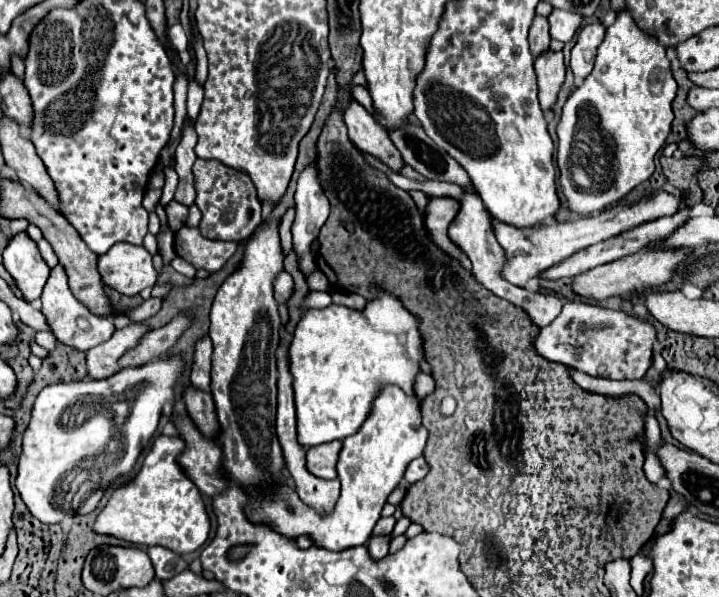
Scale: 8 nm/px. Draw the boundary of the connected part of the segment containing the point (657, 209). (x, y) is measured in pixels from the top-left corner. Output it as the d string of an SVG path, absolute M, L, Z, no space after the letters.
M658 192L650 198L644 198L636 204L628 204L628 206L614 206L612 210L600 212L598 216L592 218L580 218L574 222L562 222L562 224L544 224L544 226L534 226L532 230L520 230L502 222L496 222L492 218L492 226L496 226L496 238L500 242L500 246L506 250L506 268L502 270L502 276L514 284L514 286L524 286L530 278L536 278L542 274L542 270L548 270L550 266L556 266L558 262L566 260L568 256L576 254L578 250L598 244L602 240L608 240L632 226L638 226L642 222L660 218L660 216L670 216L678 210L678 206L684 202L684 196L672 196L668 192Z

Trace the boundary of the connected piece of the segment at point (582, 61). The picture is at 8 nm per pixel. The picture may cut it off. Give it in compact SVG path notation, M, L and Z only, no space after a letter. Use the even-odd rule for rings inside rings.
M594 22L582 28L582 32L578 34L578 40L572 48L570 54L570 70L574 72L574 82L580 86L584 82L584 78L592 72L592 62L596 56L596 48L598 44L604 40L604 24Z

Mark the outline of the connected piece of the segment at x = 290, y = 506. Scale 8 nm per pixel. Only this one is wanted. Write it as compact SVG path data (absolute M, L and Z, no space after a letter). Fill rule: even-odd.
M386 386L380 392L380 396L376 398L376 402L372 406L372 412L366 418L366 422L362 424L362 428L354 436L344 438L344 446L342 446L342 452L340 452L340 458L338 458L338 480L342 482L342 494L340 494L332 514L328 514L328 516L314 514L298 498L298 494L292 488L292 484L282 482L282 486L278 486L274 496L270 496L270 498L260 498L258 496L250 504L248 518L252 522L270 522L270 526L274 530L278 530L278 532L282 532L284 536L290 536L290 538L298 538L300 534L310 534L312 540L318 542L318 546L326 546L328 550L344 550L344 548L350 548L350 546L366 544L370 534L372 534L374 524L380 518L380 512L382 512L382 506L384 506L386 498L402 482L406 466L414 458L422 456L424 446L426 446L426 438L428 438L428 430L420 422L420 406L418 406L418 402L408 398L398 386Z

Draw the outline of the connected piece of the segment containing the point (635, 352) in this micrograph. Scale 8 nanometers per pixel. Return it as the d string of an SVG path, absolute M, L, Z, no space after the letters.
M566 302L560 316L536 338L536 350L552 362L562 362L590 376L604 376L614 380L640 380L652 360L652 344L656 332L652 324L628 316L618 310L598 308L586 302Z

